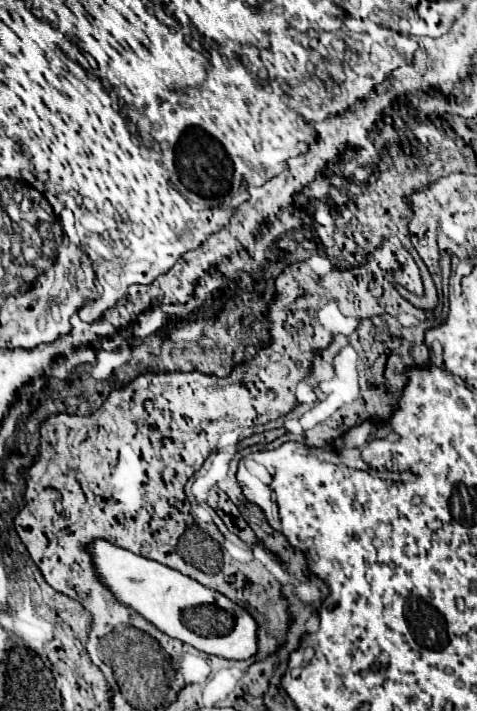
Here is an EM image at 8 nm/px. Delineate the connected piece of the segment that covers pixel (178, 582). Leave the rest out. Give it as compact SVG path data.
M103 539L89 545L89 551L101 581L115 593L115 597L121 603L133 607L139 615L143 615L169 637L223 659L249 659L257 655L259 625L245 607L237 605L229 597L167 565L135 555Z

